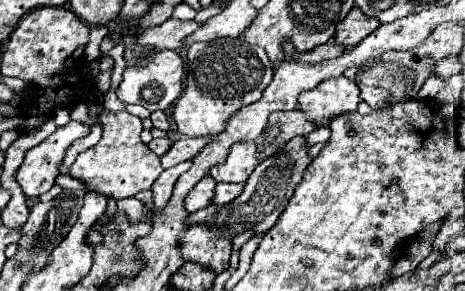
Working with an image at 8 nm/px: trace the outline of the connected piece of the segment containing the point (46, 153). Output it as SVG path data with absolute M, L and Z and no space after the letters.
M71 120L69 124L59 126L41 144L31 148L25 154L25 160L17 172L17 182L23 194L39 196L47 192L55 184L55 178L59 176L59 164L63 162L67 148L75 140L87 136L89 132L91 132L91 126Z

